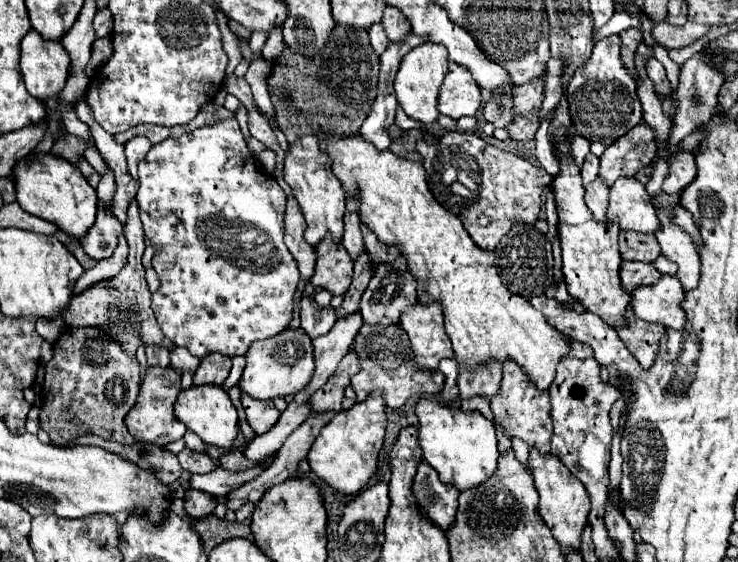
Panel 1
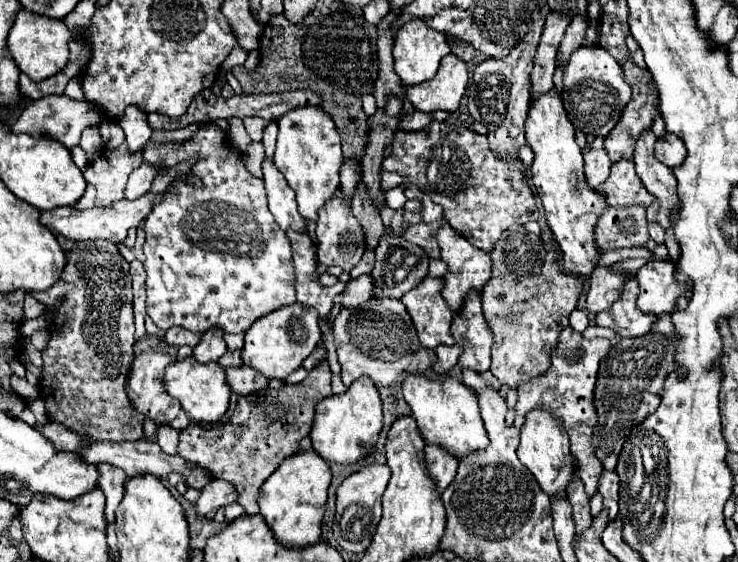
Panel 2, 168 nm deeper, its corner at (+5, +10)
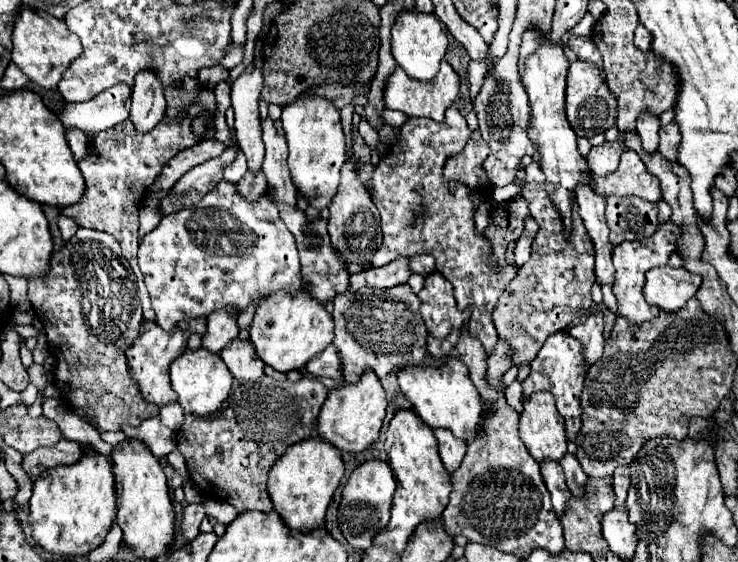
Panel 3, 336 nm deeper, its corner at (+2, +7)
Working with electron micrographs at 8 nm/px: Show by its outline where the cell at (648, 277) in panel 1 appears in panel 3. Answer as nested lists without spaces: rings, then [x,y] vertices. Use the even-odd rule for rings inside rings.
[[[593,310],[589,314],[589,318],[585,320],[585,324],[579,326],[571,326],[571,336],[577,336],[577,340],[581,340],[585,344],[585,360],[589,360],[591,364],[597,362],[601,358],[603,352],[603,310]]]

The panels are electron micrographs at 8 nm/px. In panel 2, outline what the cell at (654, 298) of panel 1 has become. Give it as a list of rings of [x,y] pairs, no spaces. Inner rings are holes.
[[[648,261],[636,277],[640,283],[638,307],[644,313],[674,313],[678,297],[686,293],[686,289],[678,285],[672,261]]]

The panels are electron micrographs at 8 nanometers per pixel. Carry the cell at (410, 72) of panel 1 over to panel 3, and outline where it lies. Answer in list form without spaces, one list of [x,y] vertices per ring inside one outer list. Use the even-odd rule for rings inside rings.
[[[401,12],[397,16],[395,26],[391,28],[391,52],[397,64],[407,72],[409,78],[429,82],[437,76],[439,64],[447,52],[447,34],[443,32],[441,22],[435,14],[421,14],[421,12]]]

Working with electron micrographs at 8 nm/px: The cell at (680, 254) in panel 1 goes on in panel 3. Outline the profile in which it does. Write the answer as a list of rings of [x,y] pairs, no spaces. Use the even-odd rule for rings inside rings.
[[[645,112],[645,116],[639,116],[639,120],[637,120],[637,136],[641,138],[643,150],[647,154],[655,154],[657,144],[659,144],[659,118],[649,116],[649,112]]]

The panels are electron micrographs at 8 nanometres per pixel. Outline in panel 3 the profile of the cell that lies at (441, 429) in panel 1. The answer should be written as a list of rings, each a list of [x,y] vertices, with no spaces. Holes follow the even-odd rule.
[[[451,358],[441,368],[421,368],[421,366],[405,366],[397,372],[399,388],[403,390],[405,398],[411,402],[415,414],[431,428],[447,428],[453,432],[455,438],[471,442],[477,438],[483,406],[481,396],[473,388],[473,382],[469,380],[467,368],[461,364],[461,360]]]

